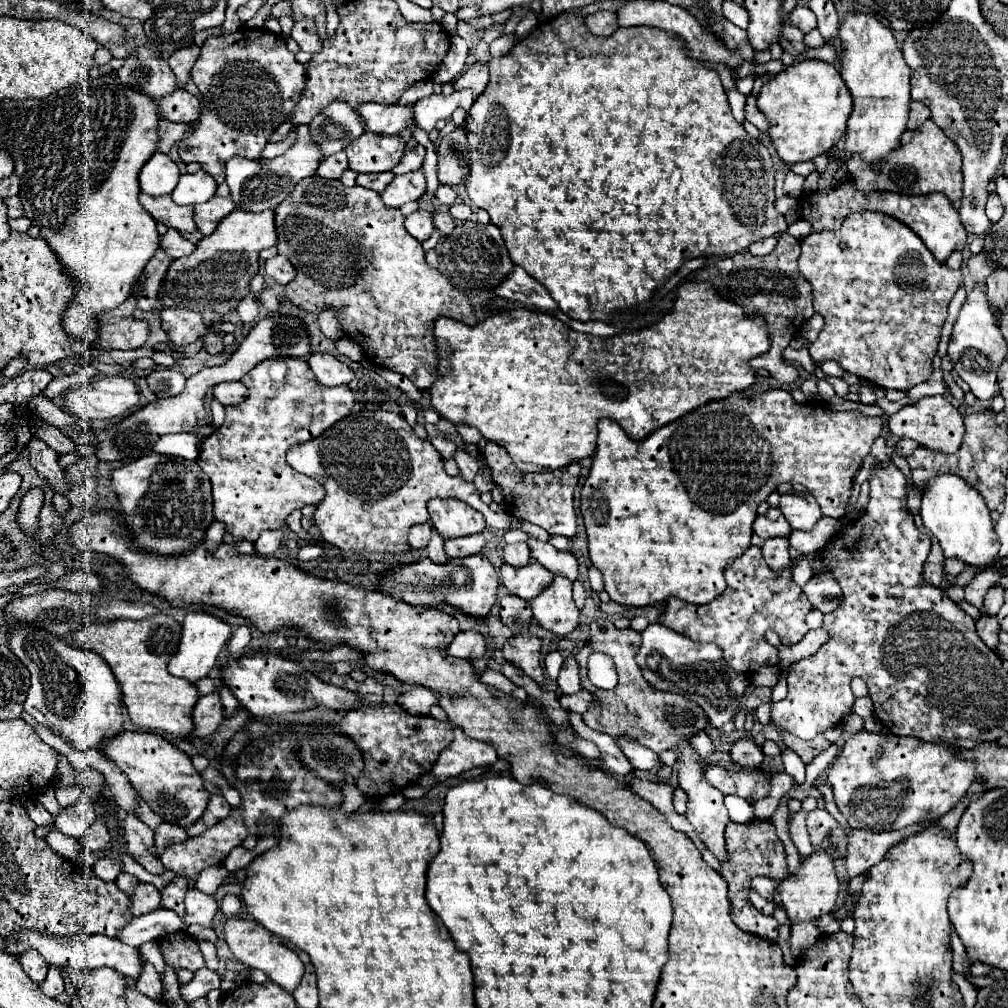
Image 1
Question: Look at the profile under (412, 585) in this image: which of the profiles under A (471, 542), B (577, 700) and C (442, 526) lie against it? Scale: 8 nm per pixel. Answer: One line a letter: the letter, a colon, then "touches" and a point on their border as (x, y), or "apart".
A: touches (466, 556)
B: apart
C: apart

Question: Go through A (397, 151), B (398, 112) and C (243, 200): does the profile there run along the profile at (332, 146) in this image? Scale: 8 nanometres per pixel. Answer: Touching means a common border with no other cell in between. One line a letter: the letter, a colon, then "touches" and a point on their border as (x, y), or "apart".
A: touches (352, 140)
B: touches (362, 119)
C: touches (316, 142)

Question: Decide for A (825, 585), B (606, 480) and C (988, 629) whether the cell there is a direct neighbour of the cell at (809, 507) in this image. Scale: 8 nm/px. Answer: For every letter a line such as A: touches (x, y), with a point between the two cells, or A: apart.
A: apart
B: touches (819, 506)
C: apart

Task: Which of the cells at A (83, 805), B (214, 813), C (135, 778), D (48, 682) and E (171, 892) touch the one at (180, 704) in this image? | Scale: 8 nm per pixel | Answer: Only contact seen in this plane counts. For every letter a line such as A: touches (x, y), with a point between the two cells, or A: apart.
A: apart
B: apart
C: touches (149, 730)
D: touches (112, 673)
E: apart

